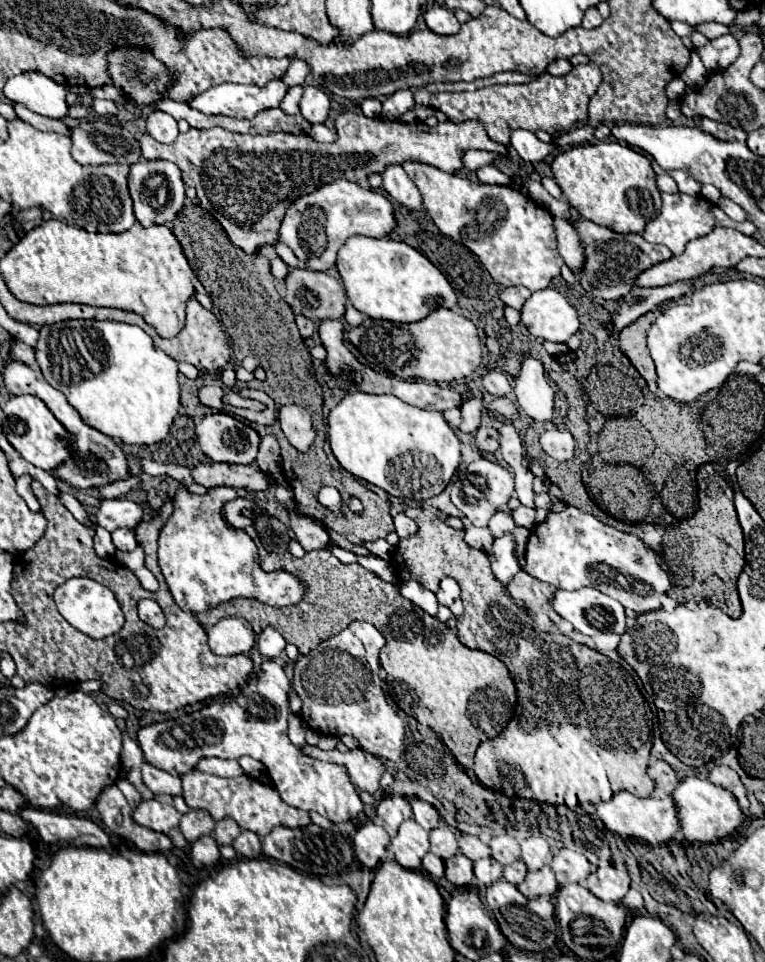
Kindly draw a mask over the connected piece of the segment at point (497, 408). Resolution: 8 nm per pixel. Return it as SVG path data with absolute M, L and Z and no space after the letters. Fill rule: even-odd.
M495 399L493 403L489 403L489 407L487 407L489 411L493 411L497 417L501 417L501 419L515 419L519 413L517 413L517 409L515 409L515 405L513 405L513 401L509 401L509 399Z

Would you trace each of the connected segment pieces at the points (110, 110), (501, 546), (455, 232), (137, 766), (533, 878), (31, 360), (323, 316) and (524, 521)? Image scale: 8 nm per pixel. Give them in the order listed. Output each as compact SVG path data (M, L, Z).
M95 99L93 103L93 109L103 115L103 117L109 117L109 115L115 115L117 113L117 107L113 101L105 101L105 99Z
M505 533L503 537L495 539L493 549L489 551L489 561L495 577L503 585L507 585L511 577L521 569L515 557L515 537L511 537L511 533Z
M417 161L403 163L403 169L417 185L417 189L423 197L423 205L425 205L427 213L431 215L433 223L439 227L439 231L455 241L461 241L465 247L469 247L481 259L485 269L491 273L491 277L499 285L505 285L505 287L523 285L529 291L539 291L539 289L545 289L555 275L559 275L563 259L557 251L555 231L551 227L551 215L549 215L549 211L545 211L543 207L539 207L531 199L527 199L523 193L519 193L511 187L471 183L469 179L465 179L461 175L451 175L437 167L417 163Z
M123 731L123 751L121 751L121 761L123 761L123 765L129 769L127 781L131 781L131 785L137 787L137 791L141 793L143 799L153 799L155 795L143 785L143 779L141 779L141 765L145 763L143 753L141 753L137 741L131 739L129 731Z
M543 867L543 869L535 871L535 873L527 873L525 881L519 885L519 891L521 891L527 899L530 899L529 909L531 909L531 911L535 911L535 901L539 901L539 899L541 899L541 901L549 901L549 903L553 905L551 899L555 895L555 891L557 891L557 881L555 881L555 873L553 873L553 869L551 869L551 867Z
M13 339L13 343L11 343L11 357L17 359L17 361L27 363L27 365L31 365L31 367L35 367L35 363L37 363L33 347L25 345L25 343L19 341L19 339Z
M293 269L285 279L285 301L295 313L315 321L341 321L347 295L343 283L327 273L311 269Z
M521 505L519 509L513 511L513 521L515 521L517 525L521 525L521 527L531 527L533 521L535 521L535 509Z

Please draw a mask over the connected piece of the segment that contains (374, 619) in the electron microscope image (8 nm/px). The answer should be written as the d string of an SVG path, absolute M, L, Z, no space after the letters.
M311 551L301 559L293 559L289 553L285 555L277 555L271 553L265 557L263 561L263 571L287 571L293 573L295 577L303 579L307 589L305 595L301 597L301 601L297 605L289 605L289 607L271 607L267 603L261 603L257 599L245 599L245 597L237 597L231 601L225 601L217 607L211 607L205 613L199 613L197 619L205 629L211 629L219 619L223 617L243 617L251 623L253 631L259 635L267 625L275 627L287 643L297 645L301 655L307 655L309 651L313 651L317 647L317 643L331 639L333 635L337 635L339 631L345 629L345 623L355 621L355 619L363 619L371 625L375 625L383 637L387 639L387 643L380 651L381 667L385 669L387 677L387 685L389 685L389 693L391 699L395 695L395 703L399 705L399 709L403 709L421 723L431 727L441 739L443 743L449 747L449 751L453 753L453 757L465 767L465 769L473 769L473 757L477 747L487 741L497 737L507 723L513 717L513 711L517 707L517 691L515 691L515 681L511 677L511 673L507 671L507 667L493 655L483 653L483 651L473 651L469 647L465 647L455 633L451 633L451 629L441 623L439 619L427 615L423 609L419 609L417 605L413 605L409 599L401 597L397 593L397 589L383 581L379 575L375 575L373 571L365 569L359 563L341 563L337 557L333 557L329 551Z

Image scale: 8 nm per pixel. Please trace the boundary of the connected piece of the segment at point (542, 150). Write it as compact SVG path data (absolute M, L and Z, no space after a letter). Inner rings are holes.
M527 131L511 133L511 147L519 153L521 159L531 163L545 159L549 153L557 149L555 143L541 143L533 133L527 133Z

